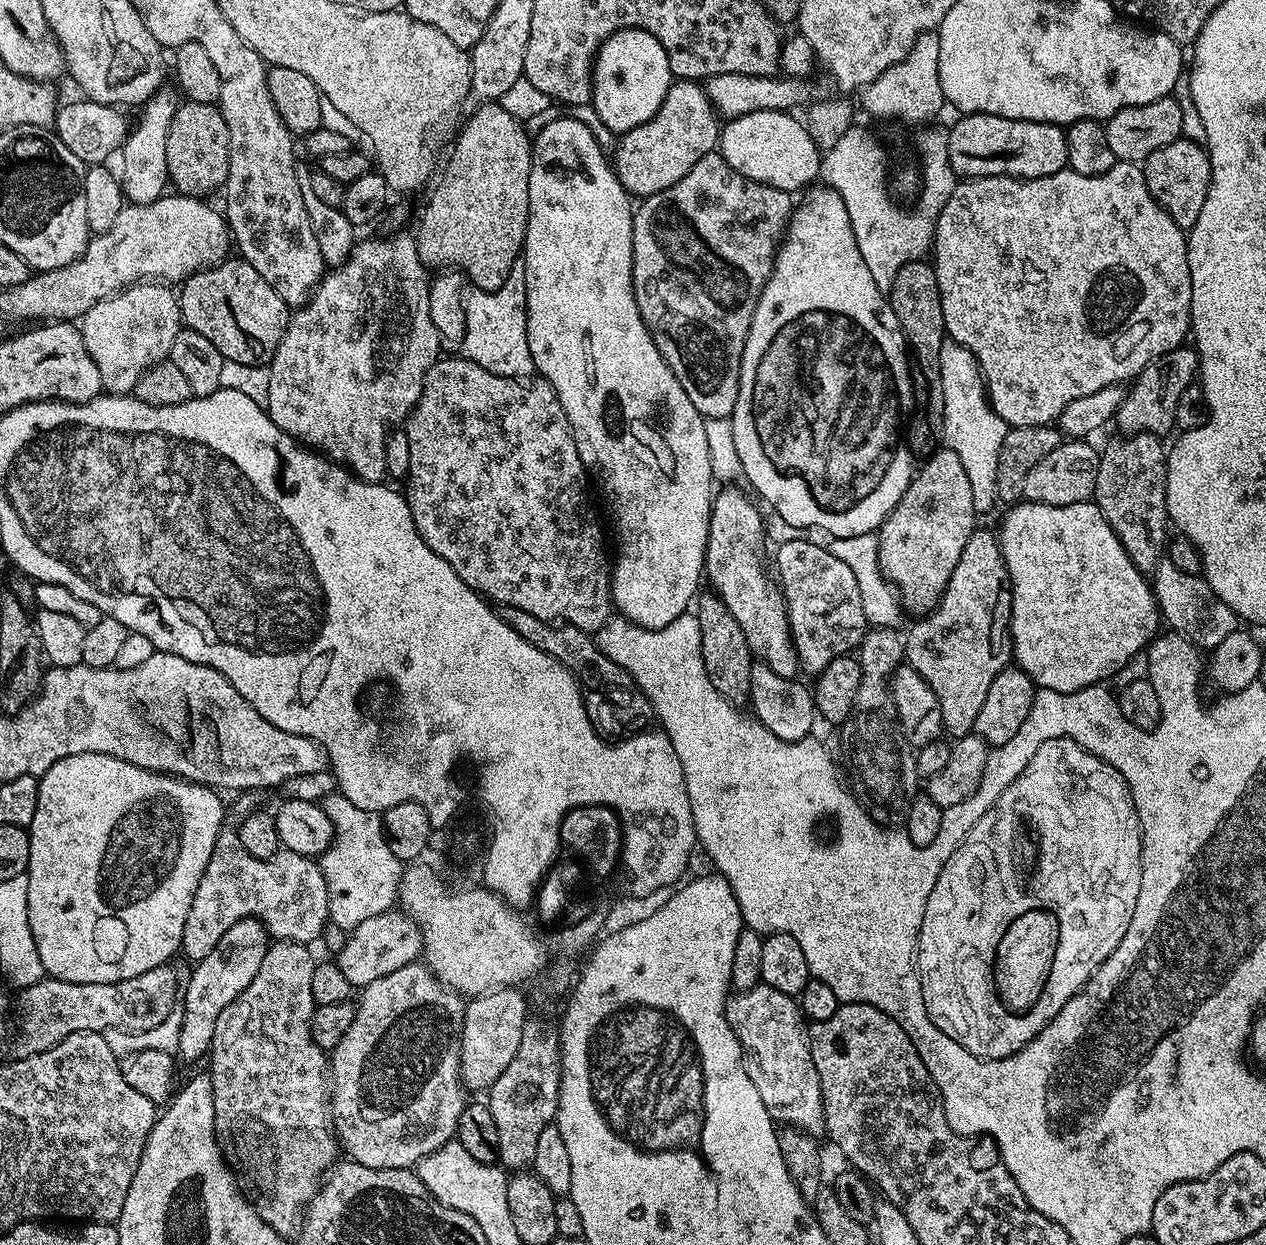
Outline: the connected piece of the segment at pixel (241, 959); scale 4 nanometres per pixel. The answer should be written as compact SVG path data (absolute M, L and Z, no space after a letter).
M255 918L239 920L218 938L218 946L206 954L206 958L195 961L192 977L182 988L182 1011L180 1012L180 1030L176 1052L179 1059L200 1060L209 1055L214 1042L214 1026L218 1018L222 1018L222 1010L254 982L254 974L262 966L262 958L266 958L266 950L270 943L267 928L262 921Z

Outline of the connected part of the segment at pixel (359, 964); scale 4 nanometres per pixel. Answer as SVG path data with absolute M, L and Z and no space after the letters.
M389 910L373 918L366 918L362 926L348 933L348 941L334 962L346 974L353 989L363 990L377 978L384 978L408 963L415 963L423 953L421 930L413 920L400 910Z

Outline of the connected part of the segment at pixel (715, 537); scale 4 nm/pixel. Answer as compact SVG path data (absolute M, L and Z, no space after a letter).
M724 486L713 495L703 575L707 583L708 580L712 583L709 584L711 591L726 602L726 610L734 614L734 622L742 626L753 657L782 678L795 680L802 669L788 625L788 606L783 591L768 581L764 560L760 557L764 552L764 520L756 509L757 501L738 487Z

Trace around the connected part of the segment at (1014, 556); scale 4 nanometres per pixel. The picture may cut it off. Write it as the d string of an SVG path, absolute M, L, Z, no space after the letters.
M1016 502L1004 516L998 527L1001 537L1001 548L1004 561L1008 566L1008 577L1012 583L1012 622L1010 635L1012 638L1012 660L1015 667L1021 668L1036 685L1037 689L1045 688L1055 692L1077 692L1083 688L1091 688L1101 682L1108 682L1115 672L1120 672L1140 651L1147 640L1155 641L1162 628L1160 607L1156 604L1156 594L1152 591L1149 577L1139 572L1134 562L1126 554L1126 550L1110 522L1102 514L1102 510L1094 502L1087 504L1071 504L1070 506L1050 506L1049 504L1033 504Z

